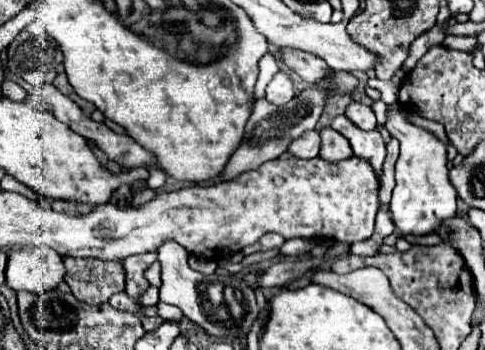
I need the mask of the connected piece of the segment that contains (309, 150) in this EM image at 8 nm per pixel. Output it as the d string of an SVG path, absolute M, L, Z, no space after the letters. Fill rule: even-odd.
M310 130L292 142L288 146L288 152L298 158L312 158L312 156L318 156L318 148L320 148L320 136L316 130Z

